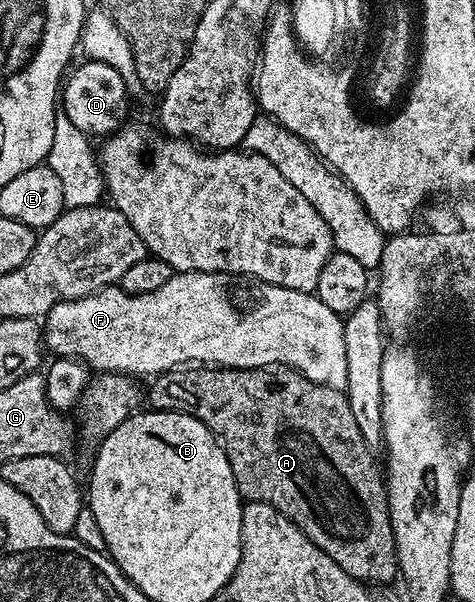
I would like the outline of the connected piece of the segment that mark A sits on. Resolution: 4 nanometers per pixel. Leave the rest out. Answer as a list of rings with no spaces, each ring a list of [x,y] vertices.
[[[181,366],[173,371],[160,373],[149,384],[152,385],[149,386],[148,392],[146,388],[146,400],[152,403],[149,405],[155,411],[185,412],[188,416],[198,418],[198,422],[202,422],[211,430],[213,436],[220,441],[221,448],[224,449],[226,458],[230,462],[230,470],[234,474],[234,482],[245,501],[257,500],[274,506],[274,510],[278,510],[286,518],[290,518],[290,522],[294,522],[298,526],[298,530],[302,530],[302,534],[306,534],[306,538],[310,538],[310,542],[314,542],[314,546],[318,546],[323,552],[330,554],[330,558],[334,558],[334,562],[338,562],[338,566],[342,566],[342,570],[346,570],[346,574],[350,574],[355,580],[368,586],[388,586],[393,583],[392,579],[397,579],[396,539],[392,529],[392,519],[388,513],[386,476],[381,465],[380,468],[376,465],[377,453],[366,442],[366,438],[362,438],[362,430],[358,430],[358,422],[354,422],[354,413],[350,410],[347,395],[341,389],[314,382],[310,378],[306,378],[297,368],[287,366],[270,368]]]

